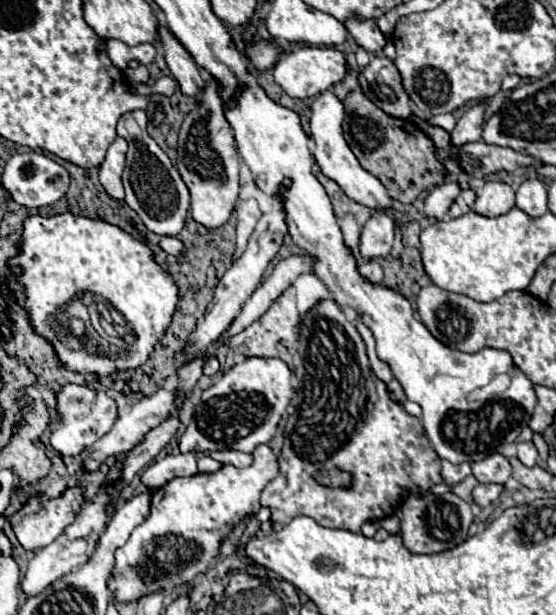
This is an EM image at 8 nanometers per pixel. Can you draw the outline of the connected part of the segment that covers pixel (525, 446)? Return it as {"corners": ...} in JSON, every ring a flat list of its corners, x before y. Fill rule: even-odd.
{"corners":[[526,441,526,443,516,443,518,445,518,459,528,465,528,467,534,467,536,465,536,457,538,457,538,451,534,447,532,441]]}

